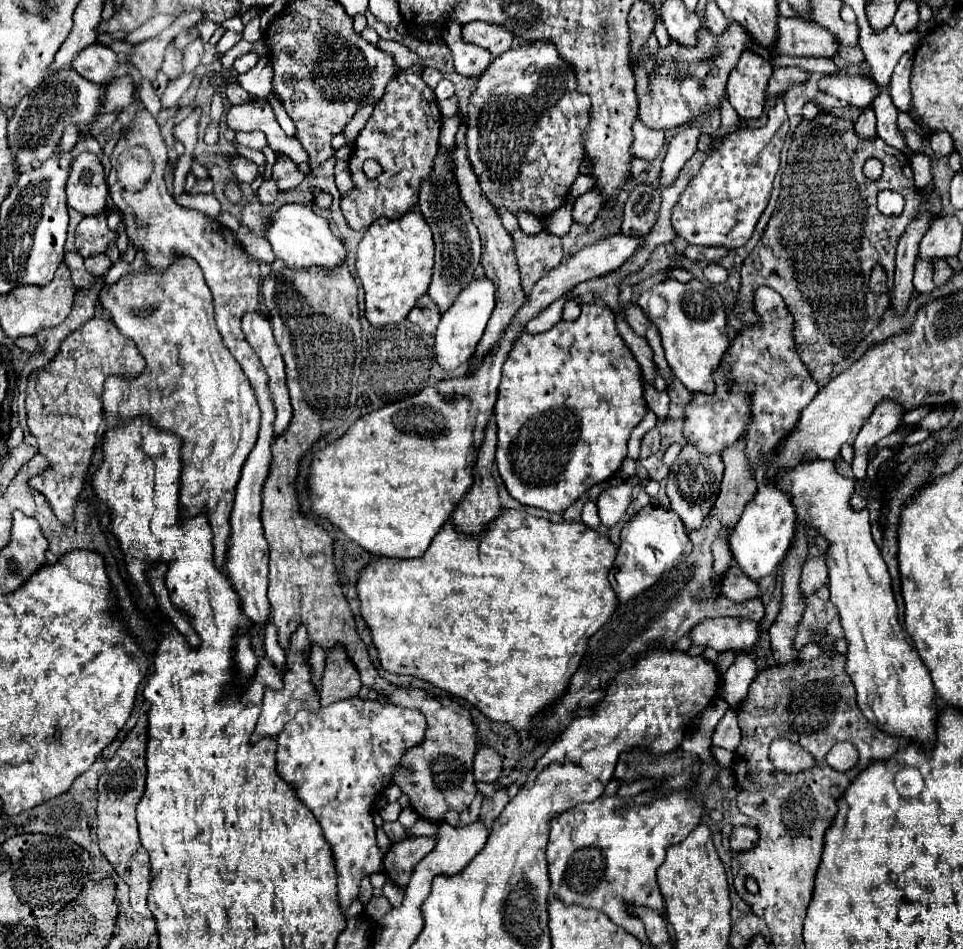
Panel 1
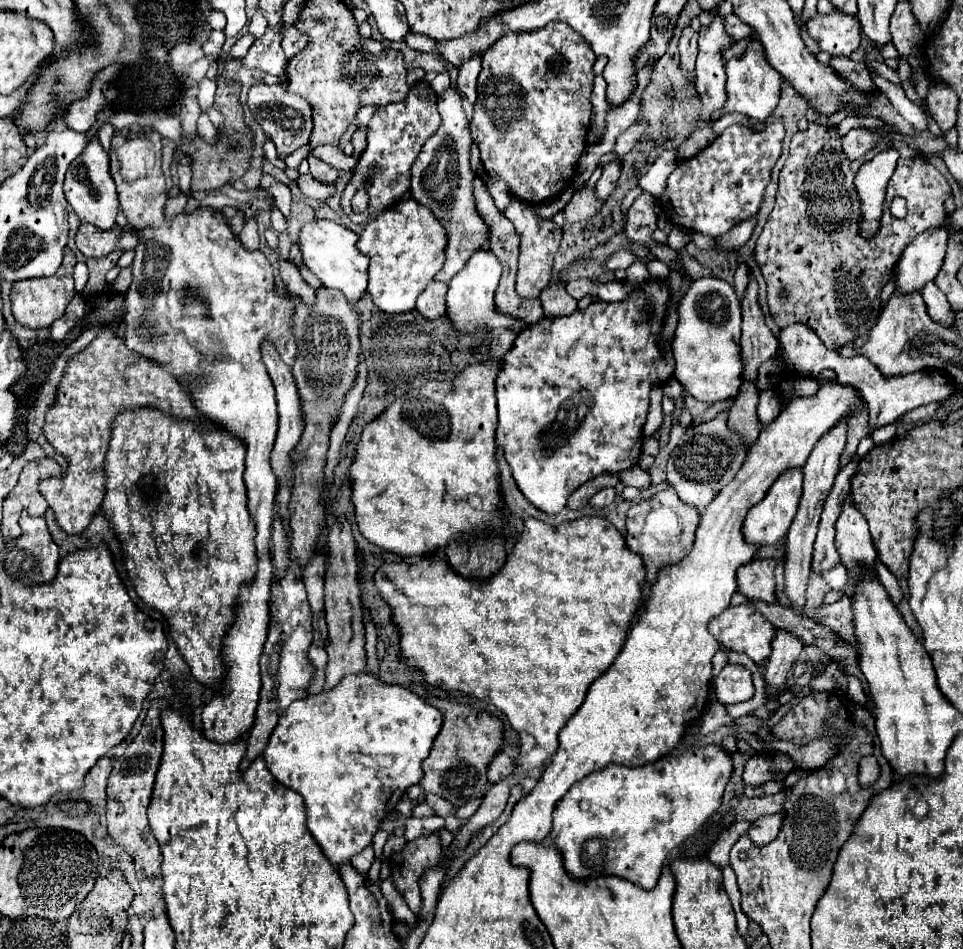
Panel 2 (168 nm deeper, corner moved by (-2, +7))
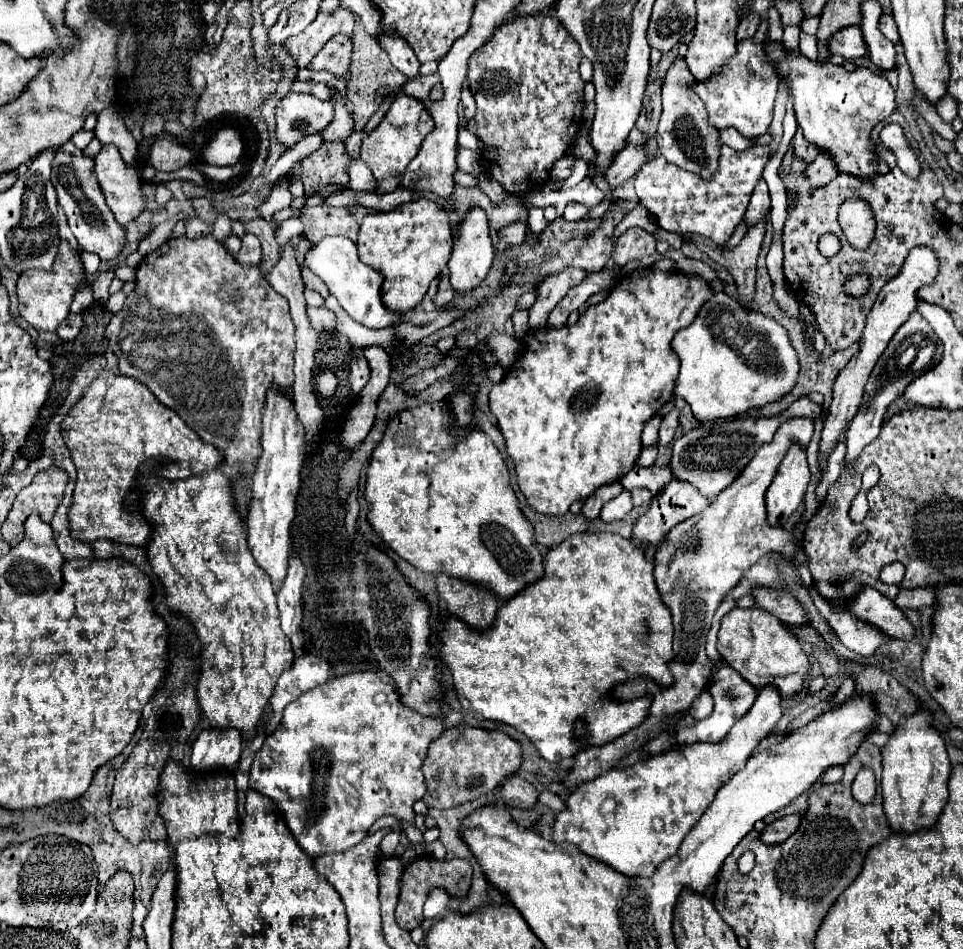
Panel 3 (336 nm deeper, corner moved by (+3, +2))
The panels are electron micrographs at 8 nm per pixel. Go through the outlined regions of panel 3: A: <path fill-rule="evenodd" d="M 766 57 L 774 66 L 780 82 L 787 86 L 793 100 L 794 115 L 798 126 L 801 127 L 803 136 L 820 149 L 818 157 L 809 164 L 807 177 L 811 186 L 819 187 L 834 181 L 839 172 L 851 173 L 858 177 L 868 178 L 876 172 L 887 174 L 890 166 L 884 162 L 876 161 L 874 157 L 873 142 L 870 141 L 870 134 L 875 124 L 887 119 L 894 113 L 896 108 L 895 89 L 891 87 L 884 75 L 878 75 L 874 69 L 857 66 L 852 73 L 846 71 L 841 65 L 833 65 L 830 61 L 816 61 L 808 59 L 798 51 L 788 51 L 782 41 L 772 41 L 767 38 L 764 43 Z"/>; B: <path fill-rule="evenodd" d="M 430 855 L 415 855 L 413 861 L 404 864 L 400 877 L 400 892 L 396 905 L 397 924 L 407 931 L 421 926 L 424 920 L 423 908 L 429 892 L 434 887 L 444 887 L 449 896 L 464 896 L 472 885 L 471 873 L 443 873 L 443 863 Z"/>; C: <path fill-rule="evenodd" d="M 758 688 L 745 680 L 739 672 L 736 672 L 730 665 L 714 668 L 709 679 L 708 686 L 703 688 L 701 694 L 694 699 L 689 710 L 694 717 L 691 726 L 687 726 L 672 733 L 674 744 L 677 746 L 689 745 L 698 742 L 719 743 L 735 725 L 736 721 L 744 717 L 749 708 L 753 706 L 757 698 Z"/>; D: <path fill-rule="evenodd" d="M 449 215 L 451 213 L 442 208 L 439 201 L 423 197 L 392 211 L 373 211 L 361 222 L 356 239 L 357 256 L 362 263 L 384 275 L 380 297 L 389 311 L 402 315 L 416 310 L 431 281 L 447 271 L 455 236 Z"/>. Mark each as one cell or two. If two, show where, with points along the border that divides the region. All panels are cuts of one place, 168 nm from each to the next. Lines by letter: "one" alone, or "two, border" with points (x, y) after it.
A: two, border (820, 152), (826, 150), (834, 158), (839, 171)
B: one
C: two, border (708, 686), (707, 688), (713, 700), (712, 713), (705, 718), (694, 720)
D: one

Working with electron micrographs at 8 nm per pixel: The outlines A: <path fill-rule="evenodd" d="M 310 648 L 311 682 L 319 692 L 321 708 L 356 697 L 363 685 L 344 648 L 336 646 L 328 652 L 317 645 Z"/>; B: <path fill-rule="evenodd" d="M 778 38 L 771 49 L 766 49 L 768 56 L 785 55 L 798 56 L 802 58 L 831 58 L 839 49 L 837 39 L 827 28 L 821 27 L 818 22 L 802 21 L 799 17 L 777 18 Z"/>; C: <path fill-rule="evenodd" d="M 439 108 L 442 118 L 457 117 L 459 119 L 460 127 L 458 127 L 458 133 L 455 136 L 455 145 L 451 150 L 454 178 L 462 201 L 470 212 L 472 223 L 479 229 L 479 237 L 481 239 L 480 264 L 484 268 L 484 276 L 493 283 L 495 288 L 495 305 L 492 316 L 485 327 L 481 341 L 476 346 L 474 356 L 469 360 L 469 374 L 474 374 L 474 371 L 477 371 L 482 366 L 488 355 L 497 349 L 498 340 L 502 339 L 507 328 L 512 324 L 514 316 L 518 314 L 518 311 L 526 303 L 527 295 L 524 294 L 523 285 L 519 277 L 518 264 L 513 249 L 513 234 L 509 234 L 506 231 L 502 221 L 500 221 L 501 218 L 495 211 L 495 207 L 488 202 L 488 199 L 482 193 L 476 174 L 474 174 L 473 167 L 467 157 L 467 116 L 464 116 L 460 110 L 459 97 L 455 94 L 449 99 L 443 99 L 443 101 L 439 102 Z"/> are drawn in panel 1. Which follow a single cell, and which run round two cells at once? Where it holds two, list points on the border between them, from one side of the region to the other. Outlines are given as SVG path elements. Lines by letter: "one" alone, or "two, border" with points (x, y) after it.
A: two, border (327, 652), (323, 672), (319, 692)
B: one
C: one

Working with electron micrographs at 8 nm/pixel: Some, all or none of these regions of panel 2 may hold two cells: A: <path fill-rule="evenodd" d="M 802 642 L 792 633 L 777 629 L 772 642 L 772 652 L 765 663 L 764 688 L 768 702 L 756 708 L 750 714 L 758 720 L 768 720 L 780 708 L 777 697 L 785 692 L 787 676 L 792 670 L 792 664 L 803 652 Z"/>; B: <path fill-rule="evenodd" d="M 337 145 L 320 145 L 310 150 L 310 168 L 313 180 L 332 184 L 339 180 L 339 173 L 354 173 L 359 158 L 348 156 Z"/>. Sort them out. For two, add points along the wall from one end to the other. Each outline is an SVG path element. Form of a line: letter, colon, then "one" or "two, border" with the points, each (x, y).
A: one
B: two, border (310, 155), (315, 155), (329, 164), (338, 173)

